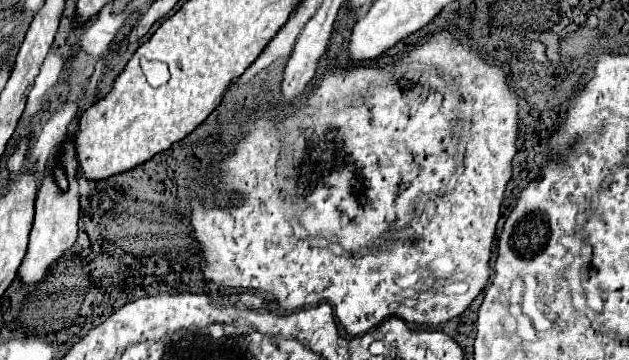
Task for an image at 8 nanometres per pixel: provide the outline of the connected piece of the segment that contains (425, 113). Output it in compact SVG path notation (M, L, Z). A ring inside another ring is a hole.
M444 30L444 31L441 31L441 32L438 32L438 33L435 33L435 34L433 34L433 35L431 35L431 36L430 36L430 37L429 37L429 39L427 39L427 40L423 40L423 41L422 41L422 43L420 43L420 42L419 42L419 43L417 43L417 44L415 44L415 45L414 45L414 47L413 47L413 48L414 48L414 49L412 49L412 50L410 50L410 51L409 51L409 52L407 52L407 53L406 53L406 54L404 54L404 58L402 58L402 60L398 60L398 62L396 62L396 64L390 64L390 66L384 66L384 68L368 68L368 66L363 66L363 65L359 65L359 66L353 66L353 67L354 67L354 68L350 68L350 67L347 67L347 68L342 68L342 67L334 67L334 68L332 68L332 69L330 69L330 70L328 70L328 71L327 71L327 72L326 72L326 73L325 73L325 75L324 75L324 76L323 76L323 78L322 78L322 80L321 80L321 81L320 81L320 82L319 82L319 83L318 83L318 84L316 84L316 85L314 85L314 86L313 86L313 85L311 85L311 86L310 86L310 84L309 84L309 85L308 85L308 88L306 88L306 92L304 92L304 94L303 94L303 95L310 95L310 96L302 96L302 97L301 97L301 98L303 98L303 99L297 99L297 103L302 103L302 104L304 104L304 98L305 98L305 104L304 104L304 106L302 106L302 107L301 107L301 106L300 106L300 108L296 108L296 109L295 109L295 110L294 110L294 111L295 111L295 112L296 112L296 114L294 114L294 116L295 116L295 115L296 115L296 118L295 118L295 119L294 119L294 123L293 123L293 119L292 119L292 120L291 120L291 117L289 117L289 116L288 116L288 117L286 117L286 118L284 118L284 122L272 122L272 120L268 120L268 118L266 118L266 116L260 116L260 118L258 118L258 120L256 120L256 122L254 122L254 124L252 124L252 126L250 126L250 130L248 130L248 134L246 134L246 140L244 140L244 142L240 142L240 144L238 144L238 148L236 148L236 152L234 152L234 154L230 154L230 156L228 156L228 158L226 158L226 160L222 160L222 162L220 162L220 170L222 170L222 176L216 176L216 178L214 178L214 182L216 182L216 184L218 184L218 188L224 188L224 190L226 190L226 192L228 192L228 194L230 194L230 196L228 196L228 198L230 198L230 200L234 200L234 202L232 202L232 204L230 204L230 208L228 208L228 206L224 206L224 208L222 208L222 206L204 206L204 204L200 204L200 202L198 202L198 200L196 200L196 198L194 198L194 196L192 196L192 226L194 226L194 232L196 232L196 238L198 238L198 242L200 242L200 246L202 246L202 252L204 252L204 262L206 262L206 264L202 264L202 270L204 270L204 276L206 276L206 278L208 278L208 280L212 280L212 282L216 282L216 284L220 284L220 286L232 286L232 288L238 288L238 286L242 286L242 288L258 288L258 290L266 290L266 292L270 292L270 294L272 294L272 296L274 296L274 300L278 300L278 304L280 304L280 306L282 306L282 308L284 308L284 310L296 310L296 308L304 308L304 306L314 306L314 304L318 304L318 302L330 302L330 304L332 304L332 306L334 306L334 310L336 310L336 318L338 318L338 320L340 320L340 324L342 324L342 326L344 326L344 328L346 328L346 332L348 332L348 334L352 334L352 336L356 336L356 334L364 334L364 332L368 332L368 330L370 330L370 328L374 328L374 326L378 326L378 324L380 324L380 322L382 322L382 320L386 320L386 318L390 318L390 316L400 316L400 318L402 318L402 320L406 320L406 322L416 322L416 324L430 324L430 326L436 326L436 324L442 324L442 322L448 322L448 320L450 320L450 318L454 318L454 316L460 316L460 314L462 314L462 310L464 310L464 308L466 308L466 306L468 306L468 304L470 304L470 302L472 302L472 300L474 300L474 298L476 298L476 294L478 294L478 292L480 292L480 290L482 290L482 288L484 288L484 284L486 284L486 280L488 280L488 276L490 276L490 274L492 274L492 270L490 270L490 266L488 266L488 258L490 258L490 254L492 254L492 240L494 240L494 230L496 230L496 222L498 222L498 218L500 218L500 204L502 204L502 196L504 196L504 188L506 188L506 184L508 184L508 180L510 180L510 172L512 172L512 158L514 158L514 154L516 154L516 146L514 146L514 142L516 142L516 134L518 134L518 100L516 100L516 96L514 96L514 94L512 94L512 92L510 92L510 90L508 90L508 88L506 88L506 76L504 76L504 72L502 72L502 70L500 70L500 68L494 68L494 66L488 66L488 63L487 63L487 62L486 62L486 61L485 61L485 60L483 60L483 59L482 59L482 58L481 58L481 57L480 57L480 55L482 55L482 54L480 54L480 52L478 52L478 50L474 50L474 49L472 49L472 48L470 48L470 47L469 47L469 46L468 46L468 45L467 45L467 44L464 44L464 43L462 43L462 42L461 42L461 41L460 41L460 40L458 40L458 39L456 39L456 38L455 38L455 37L454 37L454 36L453 36L453 34L452 34L452 32L450 32L450 31L449 31L449 30ZM447 31L448 31L448 34L450 34L450 36L452 36L452 38L454 38L454 40L456 40L456 42L454 42L454 44L456 44L456 48L454 48L454 50L458 50L458 60L456 60L456 54L454 54L454 50L452 50L452 48L450 48L450 44L448 44L448 50L446 50L446 62L440 62L440 66L428 66L428 64L418 64L418 60L414 60L414 56L408 56L408 54L410 54L410 52L414 52L414 50L418 50L418 48L428 48L428 44L430 44L430 48L436 48L436 50L438 50L438 52L442 52L442 48L440 48L440 46L442 46L442 32L447 32Z

